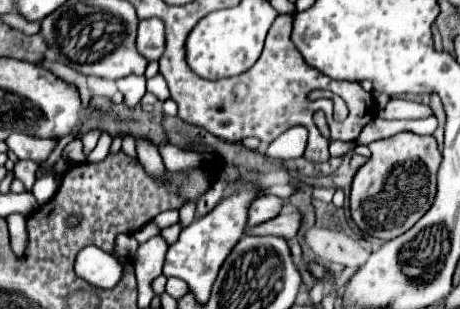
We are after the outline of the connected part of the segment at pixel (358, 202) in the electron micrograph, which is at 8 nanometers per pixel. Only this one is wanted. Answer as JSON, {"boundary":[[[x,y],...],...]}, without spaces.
{"boundary":[[[411,132],[371,142],[369,150],[371,158],[359,168],[351,186],[351,218],[365,234],[393,240],[433,206],[441,152],[433,136],[415,136]]]}

